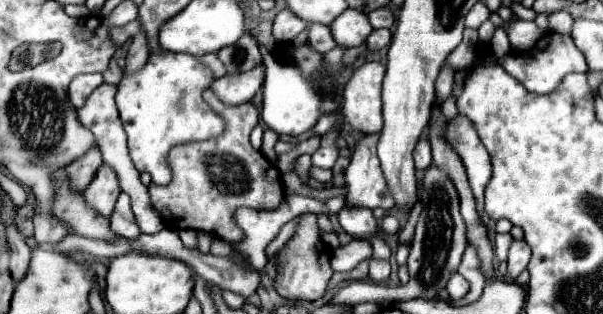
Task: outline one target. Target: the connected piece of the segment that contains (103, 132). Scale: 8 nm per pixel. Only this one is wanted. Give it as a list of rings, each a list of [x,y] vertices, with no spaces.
[[[103,83],[101,87],[97,87],[87,97],[85,105],[81,109],[77,109],[77,119],[79,119],[79,123],[85,129],[89,129],[95,135],[97,147],[99,147],[99,151],[103,155],[103,163],[109,165],[115,171],[121,191],[131,197],[131,207],[133,207],[133,213],[135,213],[135,219],[137,219],[137,225],[139,225],[141,233],[159,233],[163,229],[161,215],[151,205],[149,191],[139,181],[139,171],[135,169],[135,165],[133,165],[133,161],[129,159],[129,153],[127,153],[127,137],[125,137],[125,131],[123,131],[123,125],[121,125],[121,119],[119,119],[119,111],[115,107],[115,87],[107,85],[107,83]]]

